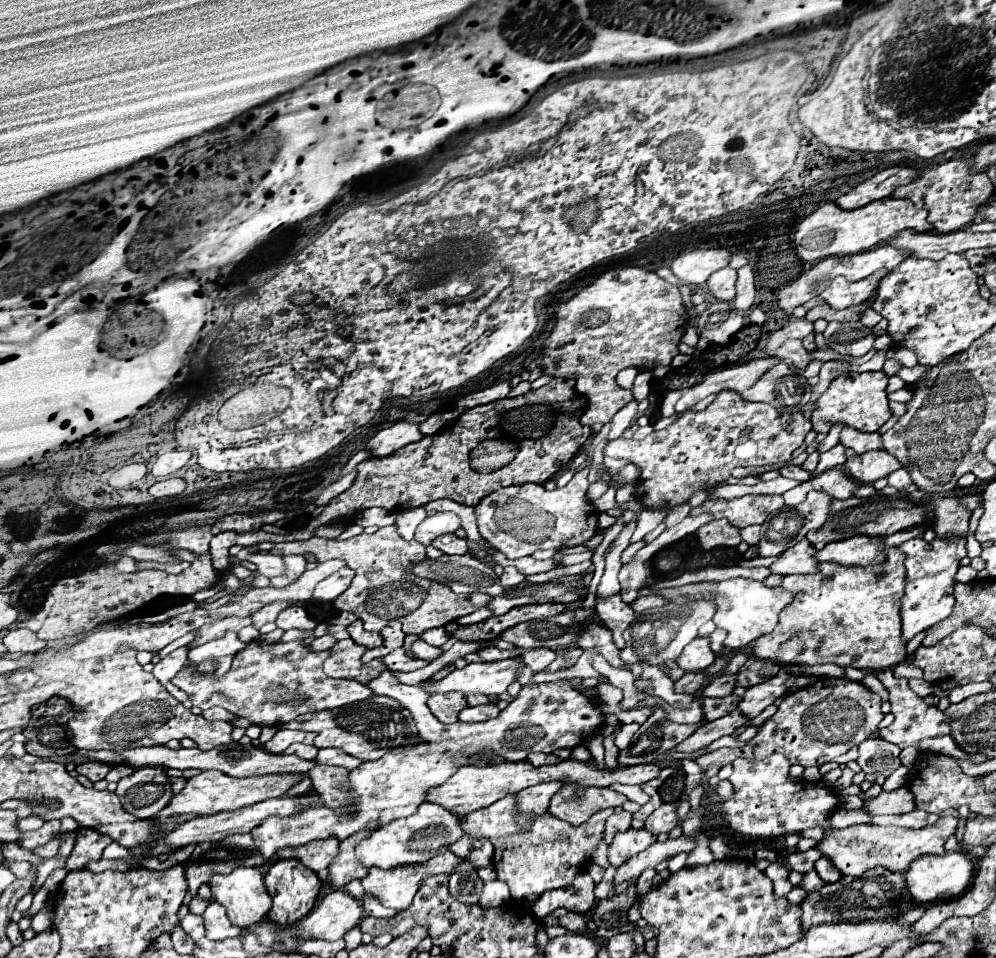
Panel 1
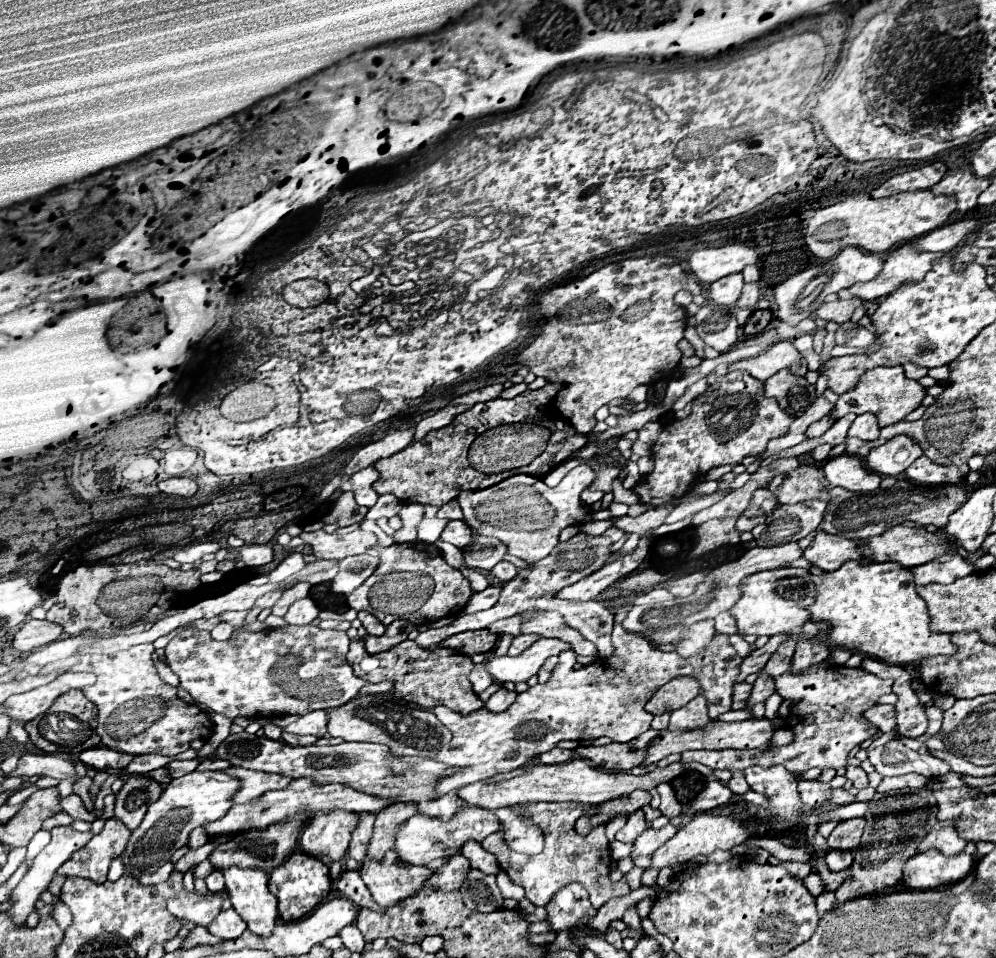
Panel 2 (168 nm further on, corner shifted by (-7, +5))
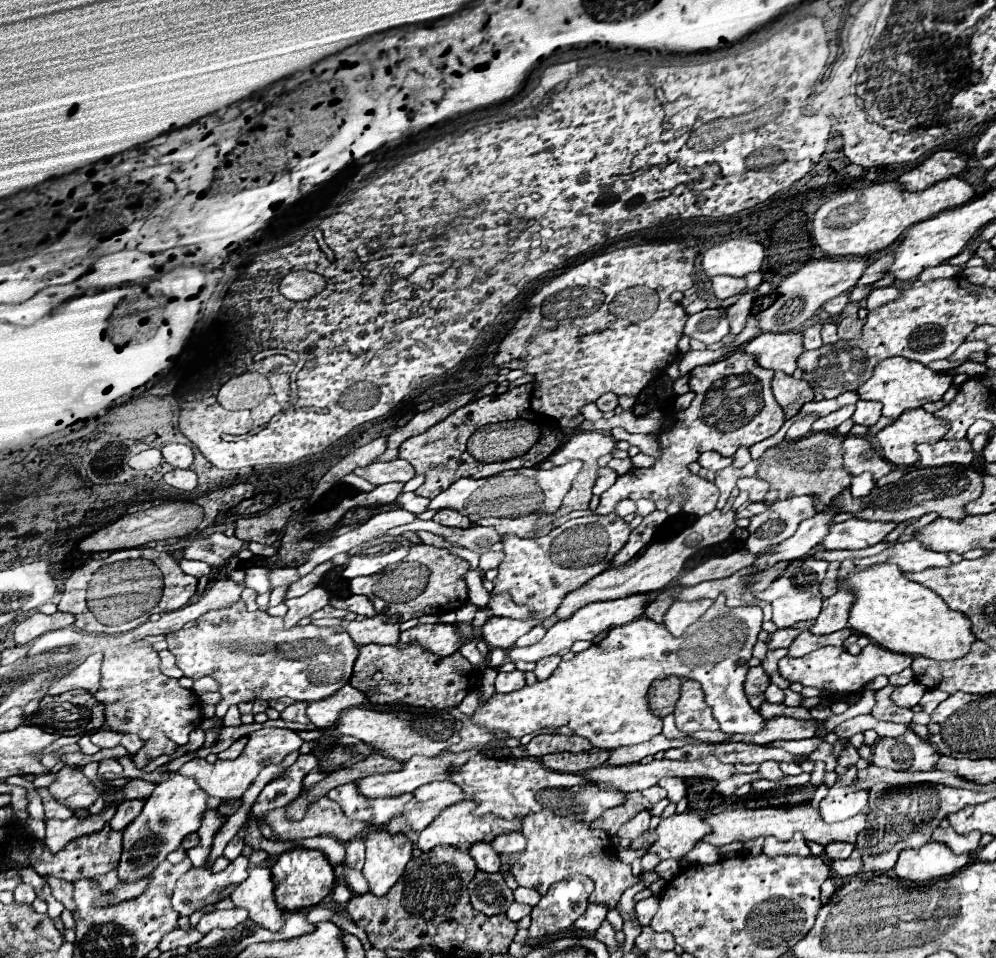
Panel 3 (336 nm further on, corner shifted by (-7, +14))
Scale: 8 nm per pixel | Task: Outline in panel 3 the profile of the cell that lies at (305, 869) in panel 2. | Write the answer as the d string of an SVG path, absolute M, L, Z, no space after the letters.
M296 847L282 853L272 867L272 879L274 879L276 905L284 911L300 911L306 907L314 907L334 889L332 865L326 859L326 855L316 849Z

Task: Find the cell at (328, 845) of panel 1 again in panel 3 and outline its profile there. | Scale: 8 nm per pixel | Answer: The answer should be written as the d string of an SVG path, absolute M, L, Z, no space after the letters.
M346 783L330 789L328 797L342 807L346 817L360 819L374 825L388 823L392 817L396 817L396 813L402 813L406 803L412 799L410 793L404 793L404 797L370 799L370 797L364 797L362 793L356 793L354 783Z

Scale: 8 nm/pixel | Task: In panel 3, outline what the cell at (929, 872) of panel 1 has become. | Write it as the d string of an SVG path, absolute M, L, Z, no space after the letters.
M928 841L920 849L904 849L894 865L900 879L906 881L932 881L958 873L968 865L970 855L956 855L944 843Z

